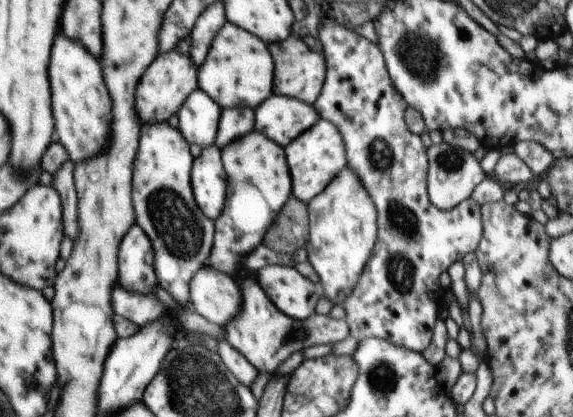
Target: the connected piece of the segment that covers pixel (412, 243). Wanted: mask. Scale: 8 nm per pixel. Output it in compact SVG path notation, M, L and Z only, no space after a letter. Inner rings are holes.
M327 16L322 18L320 21L318 32L320 44L327 62L327 73L325 74L325 81L320 96L318 96L313 105L318 111L320 119L330 121L341 132L346 147L348 159L347 165L358 175L359 181L368 191L368 194L371 196L371 199L374 201L375 207L377 208L378 230L372 254L370 255L368 262L365 264L364 270L362 271L356 286L354 286L352 292L347 296L347 298L340 302L346 311L349 334L350 336L357 338L359 341L370 337L376 337L390 341L391 343L407 348L408 350L422 353L431 343L434 325L438 320L438 312L440 312L440 301L443 300L444 290L440 286L440 274L442 274L442 272L446 272L453 262L462 261L468 252L475 252L481 238L483 237L481 205L479 205L472 197L463 200L458 204L458 206L455 206L449 211L440 210L437 206L434 206L434 204L431 203L427 189L427 176L429 171L427 148L422 143L420 135L410 132L410 129L406 124L405 110L408 107L407 102L396 90L394 84L392 84L388 69L385 65L385 58L380 47L376 43L356 34L351 30L351 28L335 23Z

